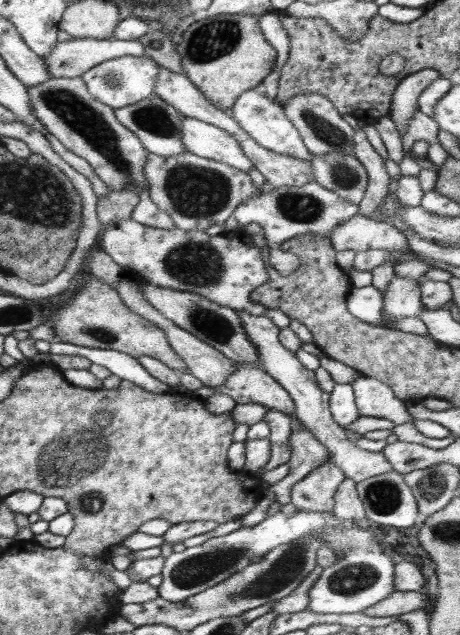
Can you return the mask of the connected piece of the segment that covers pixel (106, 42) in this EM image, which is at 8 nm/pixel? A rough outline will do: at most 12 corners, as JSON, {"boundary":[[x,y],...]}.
{"boundary":[[72,38],[42,58],[52,78],[146,56],[139,40]]}

